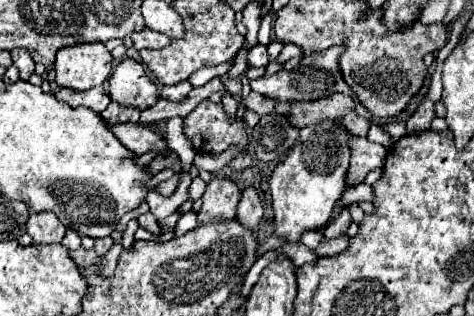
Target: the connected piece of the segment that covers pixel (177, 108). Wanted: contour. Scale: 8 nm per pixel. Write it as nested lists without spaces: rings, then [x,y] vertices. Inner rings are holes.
[[[215,77],[211,79],[207,85],[203,87],[197,87],[193,89],[181,103],[173,103],[173,101],[167,101],[167,99],[159,99],[153,107],[141,111],[141,117],[139,117],[139,123],[141,125],[153,125],[153,123],[159,123],[159,121],[167,121],[171,117],[185,117],[189,115],[189,111],[193,111],[193,107],[197,107],[197,103],[205,101],[211,93],[227,93],[221,79]]]

